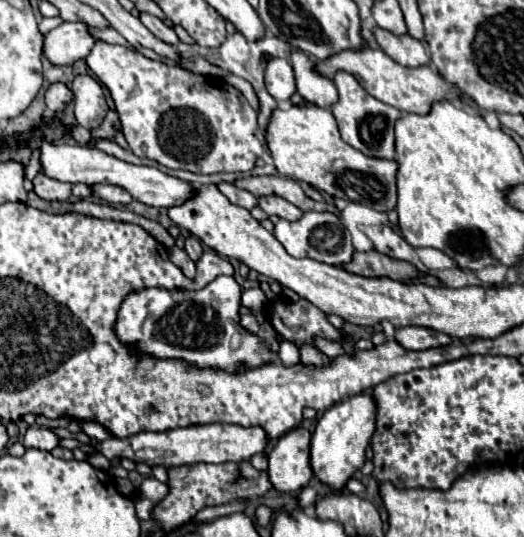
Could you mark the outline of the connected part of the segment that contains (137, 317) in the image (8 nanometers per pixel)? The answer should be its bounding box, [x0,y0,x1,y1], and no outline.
[115,276,275,372]

